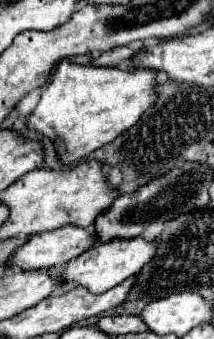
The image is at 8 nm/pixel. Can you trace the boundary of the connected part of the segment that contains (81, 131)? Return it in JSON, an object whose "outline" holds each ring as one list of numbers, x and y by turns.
{"outline":[[63,60,55,68,51,82,43,88,43,96,27,124,51,140,57,138,63,144,57,146,59,158,65,164,73,164,135,126,139,118,155,106,159,98,157,86,159,82,155,70,121,70,93,64,83,66]]}

